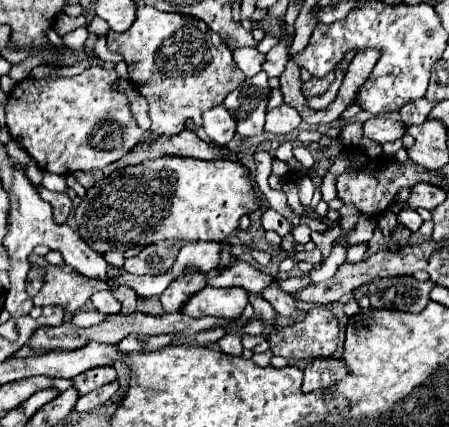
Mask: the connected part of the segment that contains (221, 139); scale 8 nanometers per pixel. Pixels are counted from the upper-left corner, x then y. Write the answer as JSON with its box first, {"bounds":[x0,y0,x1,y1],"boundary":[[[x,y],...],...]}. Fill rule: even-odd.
{"bounds":[202,105,236,145],"boundary":[[[218,105],[210,111],[204,111],[202,129],[208,135],[208,139],[216,145],[228,145],[236,135],[234,117],[226,111],[224,105]]]}

